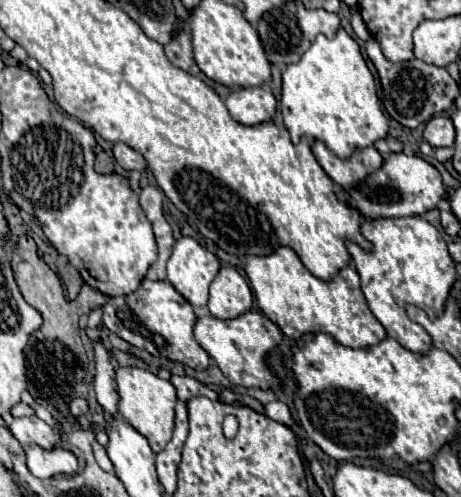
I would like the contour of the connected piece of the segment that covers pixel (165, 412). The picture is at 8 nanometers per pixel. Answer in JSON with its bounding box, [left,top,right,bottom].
[117,367,175,453]

